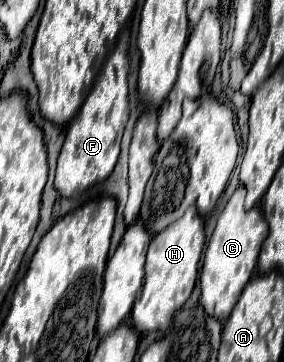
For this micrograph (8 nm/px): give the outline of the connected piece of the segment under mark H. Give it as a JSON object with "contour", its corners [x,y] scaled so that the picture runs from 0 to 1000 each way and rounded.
{"contour":[[[665,572],[637,605],[560,638],[525,677],[518,721],[511,721],[511,771],[496,793],[496,815],[482,820],[461,854],[461,887],[482,914],[518,920],[567,909],[581,914],[609,881],[609,865],[644,848],[665,826],[687,776],[694,776],[694,738],[722,682],[722,638],[715,605],[701,599],[687,572]]]}

